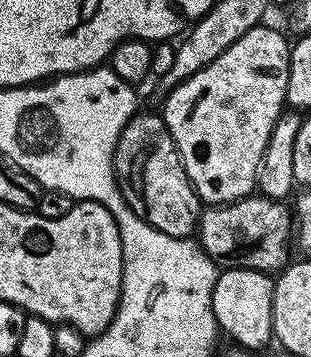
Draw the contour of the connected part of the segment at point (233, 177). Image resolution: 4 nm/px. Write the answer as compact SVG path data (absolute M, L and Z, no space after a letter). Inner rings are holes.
M265 23L247 31L219 59L200 69L195 75L168 90L163 116L169 134L177 148L177 156L187 171L194 191L206 206L227 205L250 196L257 184L257 173L261 170L261 160L271 131L286 108L287 79L289 78L290 42L285 42L286 34L277 29L268 29Z

